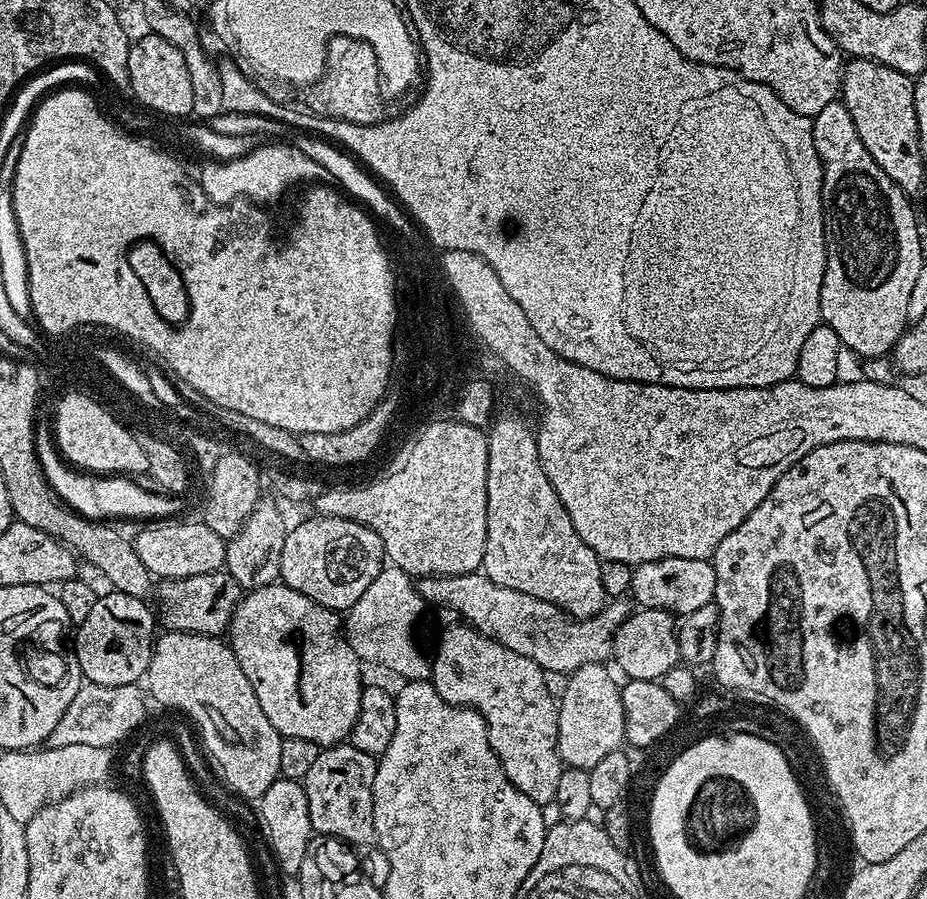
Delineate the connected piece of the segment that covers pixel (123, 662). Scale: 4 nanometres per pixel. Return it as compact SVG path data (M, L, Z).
M108 590L97 595L86 622L75 629L74 651L81 677L98 686L139 685L147 677L158 620L145 601L130 594Z

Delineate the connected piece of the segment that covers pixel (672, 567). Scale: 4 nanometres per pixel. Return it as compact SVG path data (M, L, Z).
M662 558L654 562L638 564L632 570L631 599L637 600L640 608L657 608L666 610L683 618L694 610L702 610L702 606L713 603L716 599L716 579L714 578L714 566L711 560L699 560L698 558Z

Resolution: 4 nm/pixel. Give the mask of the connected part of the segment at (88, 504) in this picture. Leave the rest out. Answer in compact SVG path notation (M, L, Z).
M37 431L36 453L40 465L44 467L46 478L51 482L56 495L69 508L80 513L85 518L112 518L108 516L152 516L148 518L172 518L177 515L180 504L175 495L165 494L160 490L144 490L136 486L131 478L120 474L85 474L80 470L73 470L62 459L53 437Z

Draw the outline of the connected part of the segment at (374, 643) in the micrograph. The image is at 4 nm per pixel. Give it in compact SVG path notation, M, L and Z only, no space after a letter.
M386 564L358 602L347 609L344 616L345 636L363 663L378 664L405 681L428 680L431 663L423 656L414 638L416 624L427 608L416 592L413 577L401 567Z

